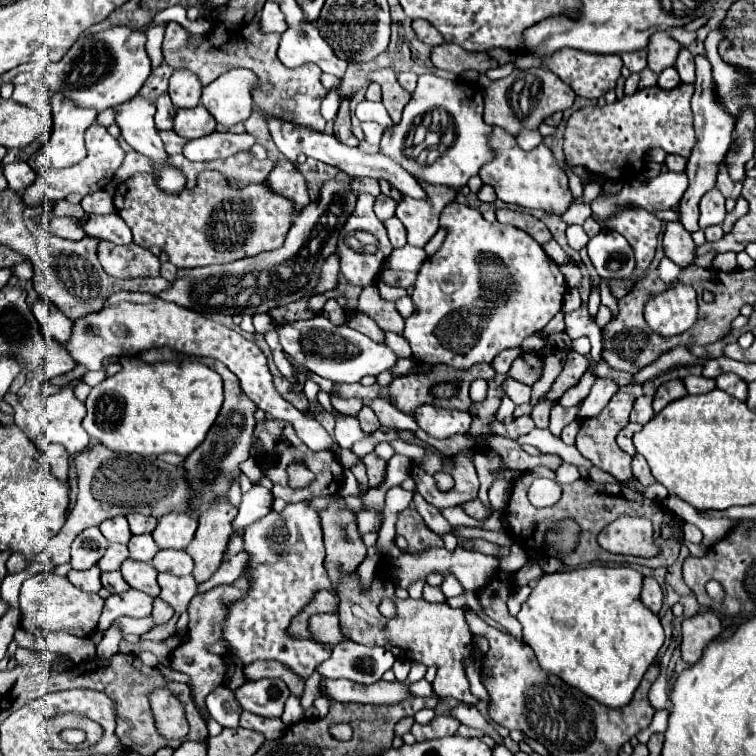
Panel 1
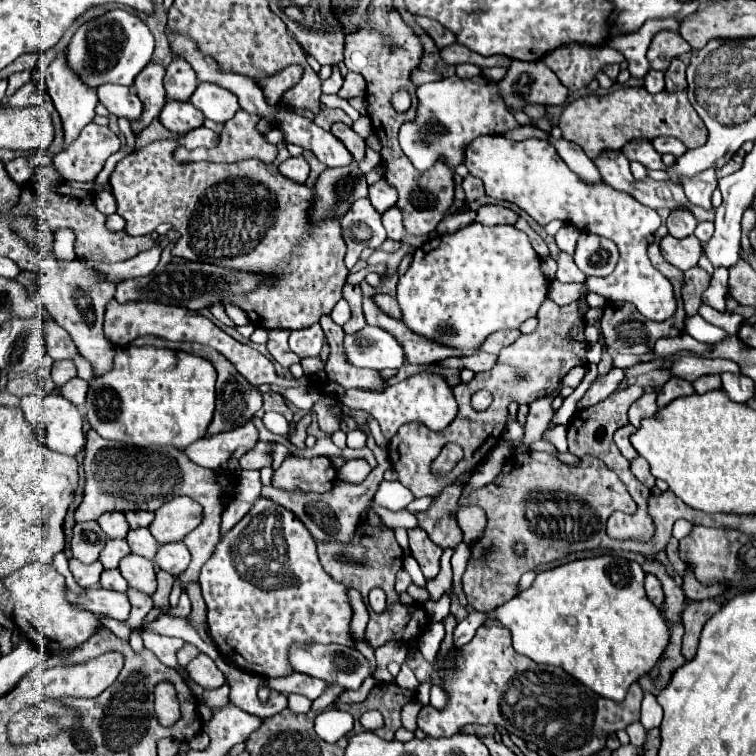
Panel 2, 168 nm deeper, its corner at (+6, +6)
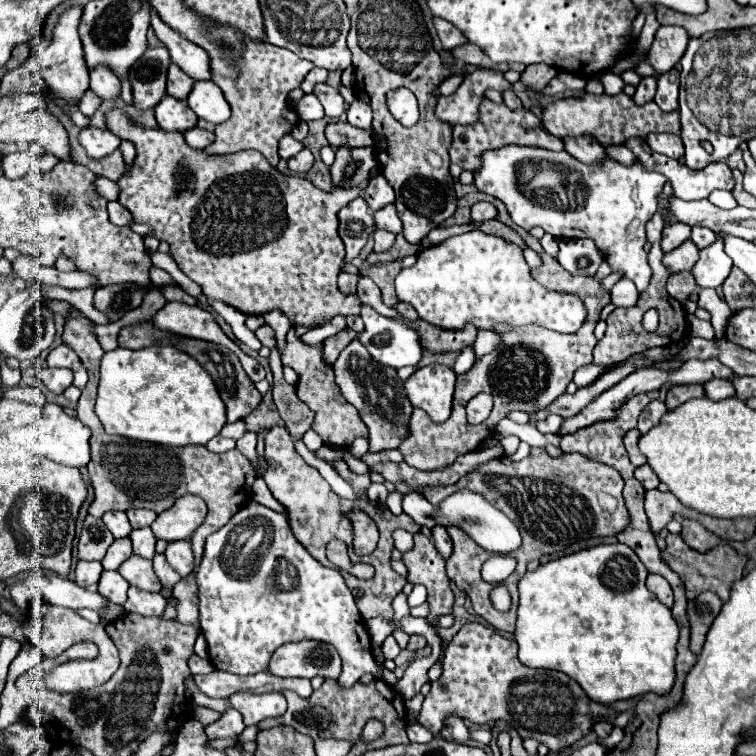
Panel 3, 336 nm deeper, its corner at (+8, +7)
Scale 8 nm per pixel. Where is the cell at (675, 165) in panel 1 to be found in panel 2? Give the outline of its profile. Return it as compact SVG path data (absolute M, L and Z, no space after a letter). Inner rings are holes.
M657 137L657 139L653 139L653 147L661 155L671 153L675 157L679 157L679 155L683 155L687 151L687 147L679 139L673 139L673 137Z

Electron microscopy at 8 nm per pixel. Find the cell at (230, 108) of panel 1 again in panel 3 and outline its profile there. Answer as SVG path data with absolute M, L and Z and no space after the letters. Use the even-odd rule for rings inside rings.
M211 80L195 82L193 90L187 98L187 104L199 118L213 122L213 124L221 124L221 122L229 120L229 116L231 116L231 108L229 108L221 88Z

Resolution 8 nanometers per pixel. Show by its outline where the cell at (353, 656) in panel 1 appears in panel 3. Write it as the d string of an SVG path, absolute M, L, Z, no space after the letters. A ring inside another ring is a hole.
M315 640L289 642L289 644L279 646L273 652L267 672L273 676L279 676L279 678L313 678L317 674L321 674L325 678L337 678L341 674L341 658L331 644L323 644L323 642L315 642Z

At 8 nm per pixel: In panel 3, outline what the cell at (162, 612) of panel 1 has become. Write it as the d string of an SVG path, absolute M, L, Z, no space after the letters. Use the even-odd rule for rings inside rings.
M155 554L155 558L153 558L153 566L155 566L155 574L159 576L159 580L161 580L163 586L173 586L175 582L181 580L181 576L167 564L165 554Z

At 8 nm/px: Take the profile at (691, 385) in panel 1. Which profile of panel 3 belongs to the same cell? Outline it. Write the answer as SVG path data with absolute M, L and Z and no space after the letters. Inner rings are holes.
M715 378L703 384L705 386L705 396L711 400L723 400L723 398L733 398L735 396L735 386L731 384L731 380L723 380L723 378Z

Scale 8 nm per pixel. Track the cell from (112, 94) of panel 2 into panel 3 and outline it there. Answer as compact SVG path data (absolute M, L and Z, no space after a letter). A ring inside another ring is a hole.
M95 66L91 72L91 90L103 100L115 100L121 92L121 80L107 66Z

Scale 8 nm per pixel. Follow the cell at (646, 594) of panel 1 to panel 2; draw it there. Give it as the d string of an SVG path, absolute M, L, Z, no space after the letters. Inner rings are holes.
M647 575L645 577L645 591L647 591L647 597L649 601L655 605L655 607L661 607L663 605L663 589L661 589L661 581L655 577L655 575Z

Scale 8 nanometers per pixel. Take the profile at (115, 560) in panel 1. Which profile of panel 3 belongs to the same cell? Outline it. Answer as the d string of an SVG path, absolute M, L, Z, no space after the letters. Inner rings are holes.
M131 538L115 540L111 544L111 548L107 550L105 558L103 558L103 568L105 570L117 570L131 554L133 554L133 550L131 550Z

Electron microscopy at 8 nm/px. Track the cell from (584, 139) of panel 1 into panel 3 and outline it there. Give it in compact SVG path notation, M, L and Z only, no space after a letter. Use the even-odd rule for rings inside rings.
M583 94L581 98L561 98L543 108L543 126L557 138L563 136L593 136L599 144L623 144L631 136L645 138L651 132L669 132L679 134L679 112L661 112L655 102L647 102L645 106L637 106L627 94L617 96L593 96Z

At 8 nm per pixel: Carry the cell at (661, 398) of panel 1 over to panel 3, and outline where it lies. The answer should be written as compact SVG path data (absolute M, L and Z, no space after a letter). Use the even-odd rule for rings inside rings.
M683 384L683 386L673 386L667 392L665 404L669 410L677 408L679 404L691 400L691 398L701 398L703 396L703 384Z

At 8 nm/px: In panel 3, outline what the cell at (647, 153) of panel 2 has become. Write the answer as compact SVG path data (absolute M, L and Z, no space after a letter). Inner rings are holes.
M643 138L625 140L625 146L645 164L645 168L651 168L651 170L661 172L663 176L667 176L667 180L669 180L671 186L673 186L673 194L679 196L681 200L703 200L703 198L707 198L707 196L709 196L713 190L717 190L717 188L721 188L721 190L733 190L733 186L735 186L731 168L729 168L725 162L713 162L713 164L709 164L709 166L703 168L703 170L691 170L691 168L687 168L685 164L681 164L679 160L673 160L673 158L667 158L667 156L663 156L663 154L651 152L651 148L647 148L647 144L645 144Z

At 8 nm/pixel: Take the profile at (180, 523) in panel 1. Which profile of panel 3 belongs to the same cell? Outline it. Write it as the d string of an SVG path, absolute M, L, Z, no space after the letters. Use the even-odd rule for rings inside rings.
M185 494L175 500L175 504L161 512L151 524L151 530L157 538L167 542L191 538L193 532L203 524L207 514L207 504L193 494Z

